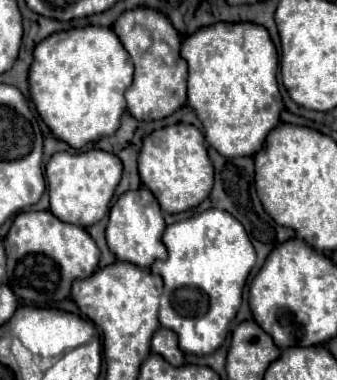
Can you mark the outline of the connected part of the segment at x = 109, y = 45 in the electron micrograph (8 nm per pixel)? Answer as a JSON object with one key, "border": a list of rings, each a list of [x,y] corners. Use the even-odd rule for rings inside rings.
{"border":[[[89,25],[83,29],[53,33],[35,47],[33,65],[29,71],[29,91],[37,113],[51,129],[51,133],[73,149],[81,149],[87,143],[95,143],[103,137],[109,137],[119,129],[119,119],[125,111],[123,93],[131,85],[131,79],[133,63],[129,61],[129,53],[125,53],[121,41],[117,41],[117,35],[107,27]]]}

